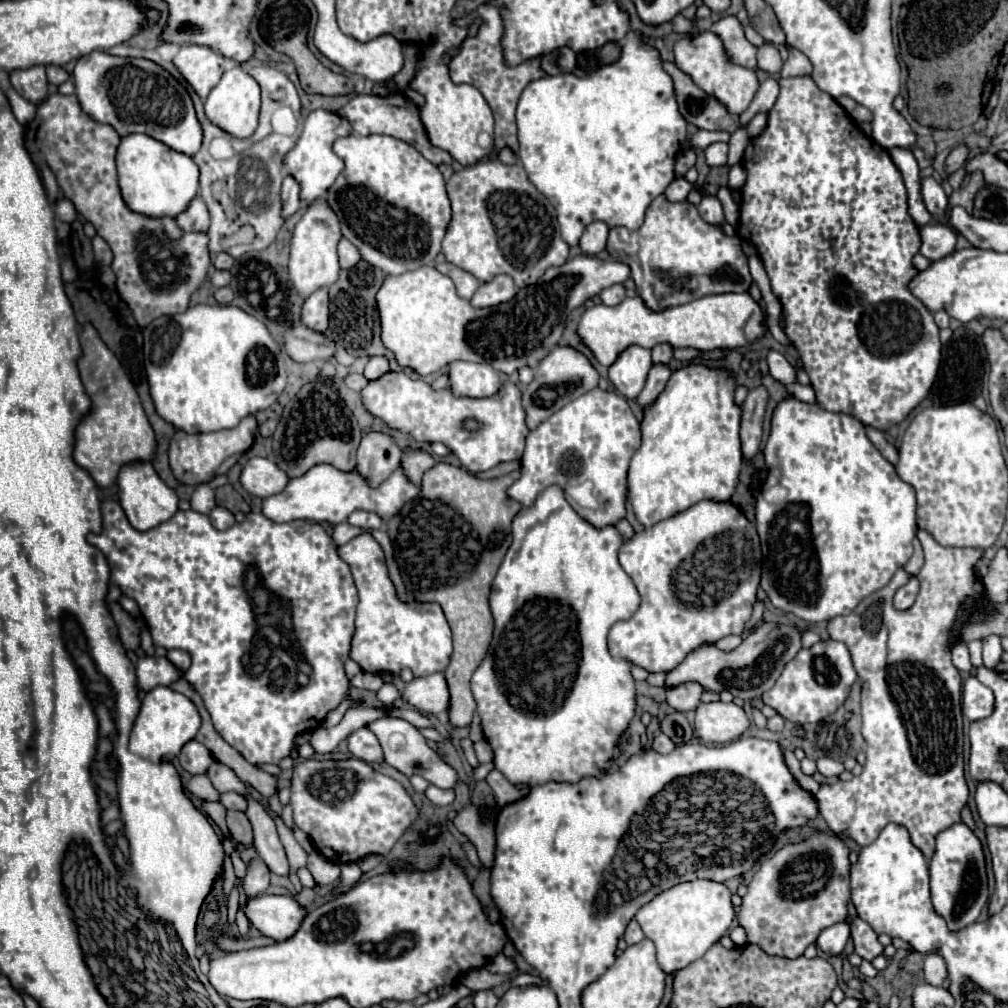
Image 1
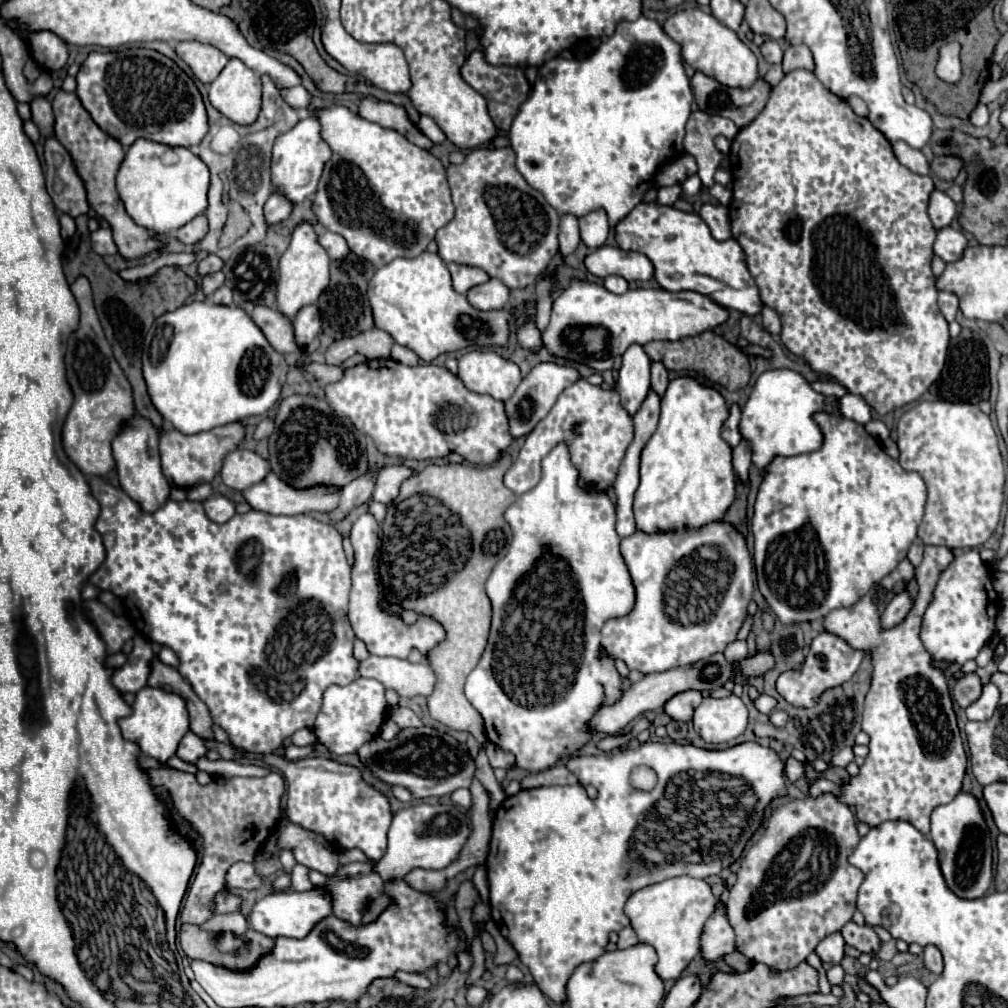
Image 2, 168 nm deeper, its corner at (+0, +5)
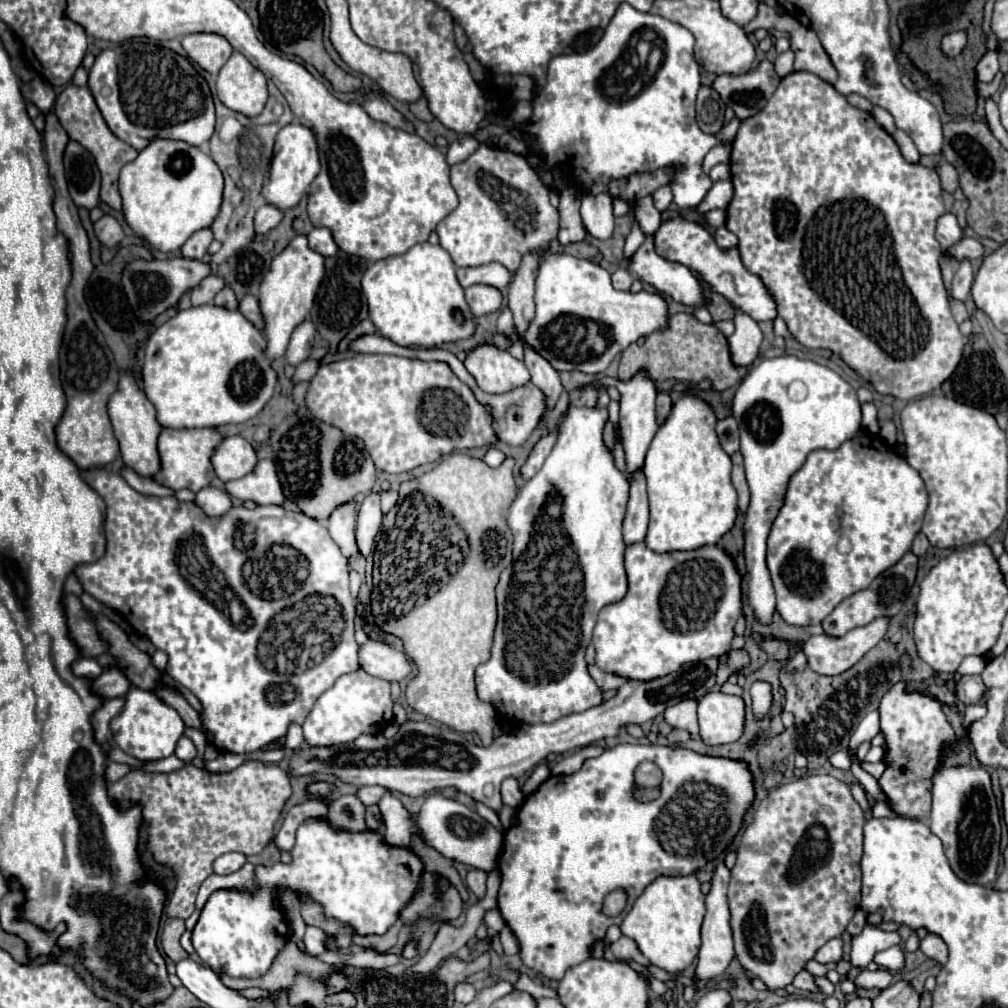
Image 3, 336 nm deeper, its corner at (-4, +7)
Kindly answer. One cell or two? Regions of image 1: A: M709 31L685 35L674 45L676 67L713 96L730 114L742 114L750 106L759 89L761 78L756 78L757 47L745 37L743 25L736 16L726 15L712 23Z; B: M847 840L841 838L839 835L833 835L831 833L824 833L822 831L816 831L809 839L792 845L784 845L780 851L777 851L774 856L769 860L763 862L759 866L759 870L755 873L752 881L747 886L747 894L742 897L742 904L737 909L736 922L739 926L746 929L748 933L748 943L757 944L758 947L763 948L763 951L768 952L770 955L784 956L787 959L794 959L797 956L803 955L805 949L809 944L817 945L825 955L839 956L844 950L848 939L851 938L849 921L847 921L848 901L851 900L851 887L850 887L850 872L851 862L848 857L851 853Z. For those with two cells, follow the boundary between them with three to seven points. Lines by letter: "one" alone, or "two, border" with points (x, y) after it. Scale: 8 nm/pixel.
A: two, border (708, 31), (711, 31), (721, 41), (725, 55), (732, 63), (756, 70)
B: two, border (846, 921), (842, 920), (824, 927), (815, 939), (815, 943)

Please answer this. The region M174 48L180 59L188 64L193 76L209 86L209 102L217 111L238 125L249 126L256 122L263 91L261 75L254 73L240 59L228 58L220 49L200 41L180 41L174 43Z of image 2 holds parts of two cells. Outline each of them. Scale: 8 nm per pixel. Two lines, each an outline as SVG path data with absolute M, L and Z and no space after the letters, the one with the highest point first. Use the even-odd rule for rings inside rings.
M180 41L174 43L174 48L180 59L188 64L193 76L206 86L210 86L229 61L220 49L200 41Z
M229 58L220 75L210 83L209 102L230 121L242 126L256 122L260 113L262 99L261 75L254 73L240 59Z

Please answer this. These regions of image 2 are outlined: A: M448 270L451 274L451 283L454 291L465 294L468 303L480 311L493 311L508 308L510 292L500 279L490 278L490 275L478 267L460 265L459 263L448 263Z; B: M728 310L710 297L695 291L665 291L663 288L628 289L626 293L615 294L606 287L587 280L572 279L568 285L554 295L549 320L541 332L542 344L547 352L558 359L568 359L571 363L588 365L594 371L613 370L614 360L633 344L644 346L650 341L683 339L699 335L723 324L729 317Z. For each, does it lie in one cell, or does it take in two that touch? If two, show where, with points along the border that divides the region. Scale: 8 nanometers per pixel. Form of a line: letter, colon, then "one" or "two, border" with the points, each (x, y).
A: two, border (491, 278), (473, 286), (465, 294)
B: one

